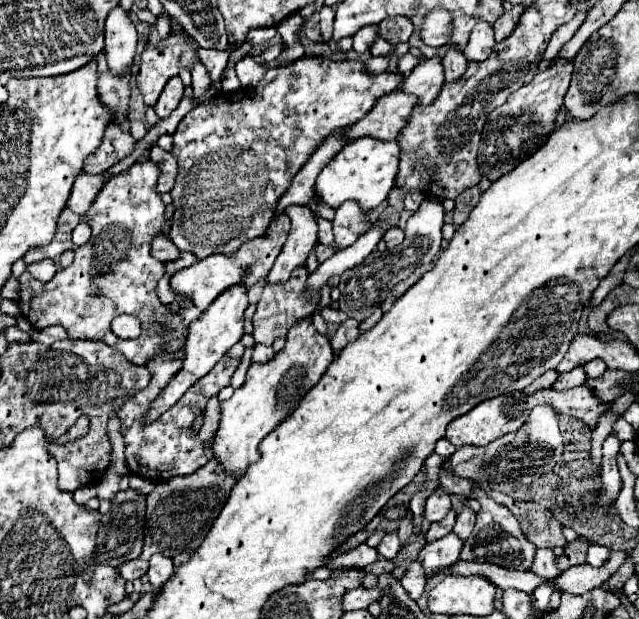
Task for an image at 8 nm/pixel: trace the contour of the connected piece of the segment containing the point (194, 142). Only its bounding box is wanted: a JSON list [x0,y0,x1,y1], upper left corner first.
[169,56,403,260]

